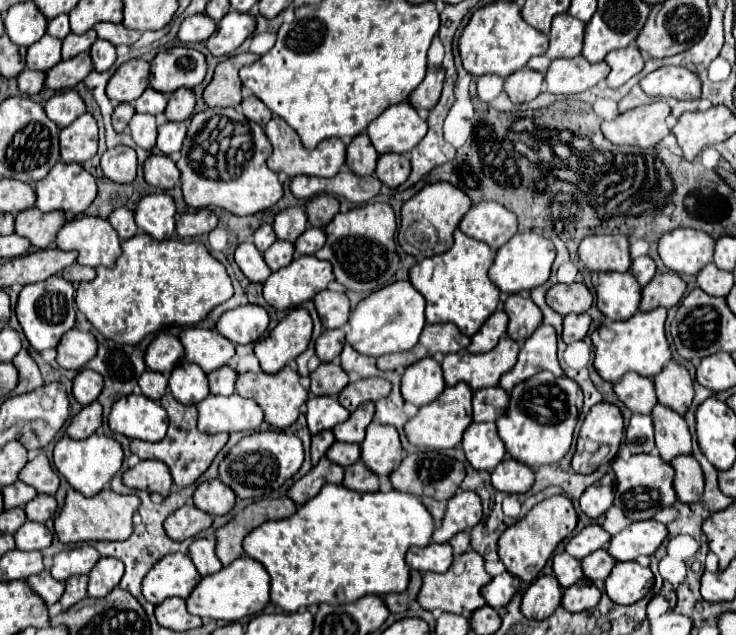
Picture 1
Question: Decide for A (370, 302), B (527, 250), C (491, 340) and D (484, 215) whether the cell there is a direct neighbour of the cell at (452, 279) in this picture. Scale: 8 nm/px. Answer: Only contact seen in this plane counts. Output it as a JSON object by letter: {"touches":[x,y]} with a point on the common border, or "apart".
{"A":{"touches":[423,297]},"B":{"touches":[489,276]},"C":{"touches":[483,323]},"D":{"touches":[476,239]}}

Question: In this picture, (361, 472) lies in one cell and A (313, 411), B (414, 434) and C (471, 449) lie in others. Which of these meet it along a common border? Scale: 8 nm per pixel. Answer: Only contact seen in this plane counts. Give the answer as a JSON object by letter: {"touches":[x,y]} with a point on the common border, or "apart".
{"A":"apart","B":"apart","C":"apart"}

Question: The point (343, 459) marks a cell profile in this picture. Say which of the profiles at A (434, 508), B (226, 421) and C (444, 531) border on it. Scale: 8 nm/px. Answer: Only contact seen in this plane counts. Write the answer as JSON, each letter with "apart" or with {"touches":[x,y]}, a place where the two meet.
{"A":"apart","B":"apart","C":"apart"}

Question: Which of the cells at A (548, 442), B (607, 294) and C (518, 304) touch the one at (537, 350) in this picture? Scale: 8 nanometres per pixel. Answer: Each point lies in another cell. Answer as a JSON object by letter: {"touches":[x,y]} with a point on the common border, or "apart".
{"A":{"touches":[536,375]},"B":"apart","C":{"touches":[532,333]}}

